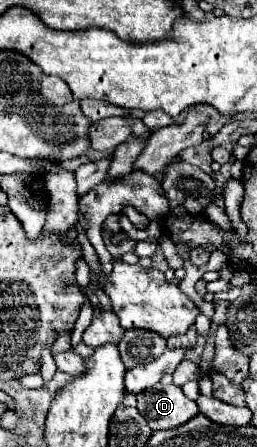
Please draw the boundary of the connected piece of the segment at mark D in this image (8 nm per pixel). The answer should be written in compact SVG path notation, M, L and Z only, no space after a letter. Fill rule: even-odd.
M161 382L145 395L137 395L137 411L145 417L151 431L175 429L199 413L197 403L185 397L181 387Z

